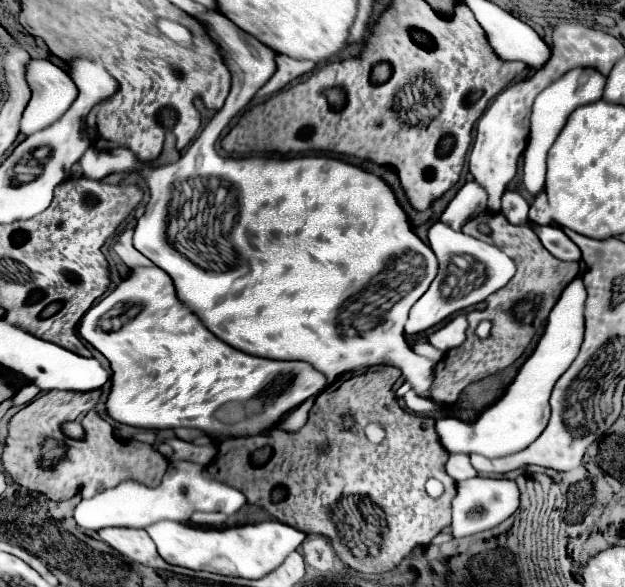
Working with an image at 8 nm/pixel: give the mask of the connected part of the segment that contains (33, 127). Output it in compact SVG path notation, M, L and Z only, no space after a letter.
M33 59L29 63L27 83L29 83L33 95L31 95L31 101L29 101L29 105L23 113L23 119L21 119L21 133L31 135L35 131L41 131L41 129L53 125L63 115L63 111L67 111L71 107L71 103L77 97L77 87L61 67L57 67L55 63L47 61L47 59Z

